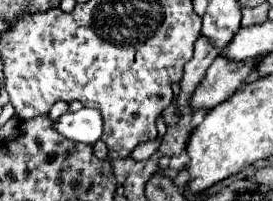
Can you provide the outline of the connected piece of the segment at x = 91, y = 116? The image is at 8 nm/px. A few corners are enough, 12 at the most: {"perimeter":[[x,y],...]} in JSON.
{"perimeter":[[83,107],[53,121],[57,133],[93,145],[103,133],[97,109]]}

